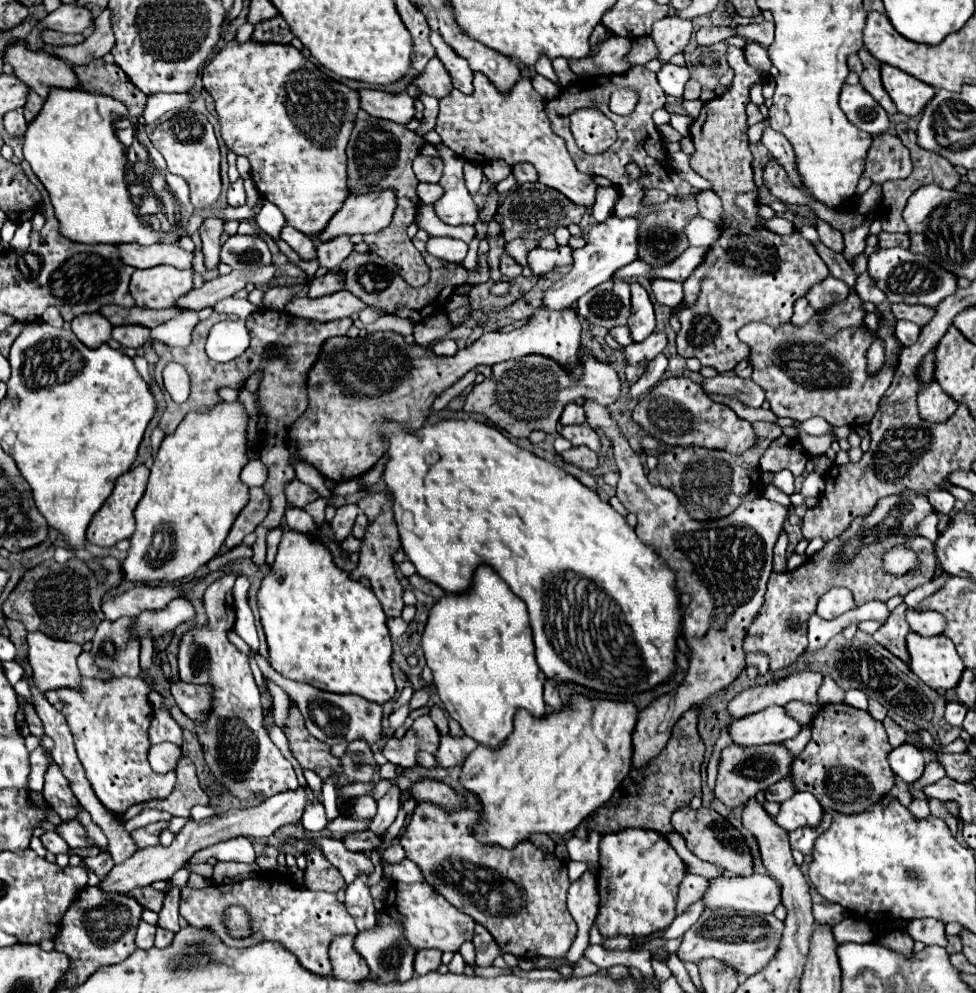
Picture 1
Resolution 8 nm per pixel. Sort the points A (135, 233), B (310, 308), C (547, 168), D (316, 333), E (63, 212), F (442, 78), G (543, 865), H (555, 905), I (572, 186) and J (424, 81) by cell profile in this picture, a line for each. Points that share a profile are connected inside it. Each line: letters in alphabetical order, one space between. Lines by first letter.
A E
B
C I
D
F J
G H

